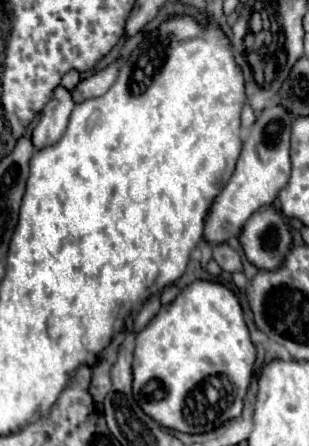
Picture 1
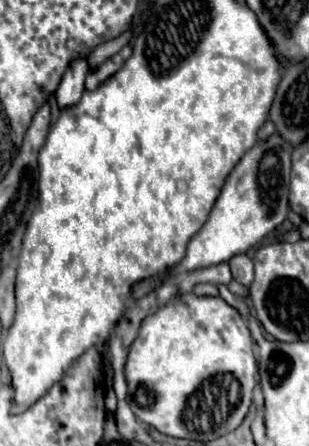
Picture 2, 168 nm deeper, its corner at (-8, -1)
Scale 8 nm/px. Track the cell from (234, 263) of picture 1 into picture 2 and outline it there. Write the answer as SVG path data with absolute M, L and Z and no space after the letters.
M244 253L236 255L236 257L232 257L228 261L228 265L230 265L232 277L238 283L242 283L244 287L248 287L252 283L252 279L254 279L254 267L252 267L252 261L248 259L248 255L244 255Z

